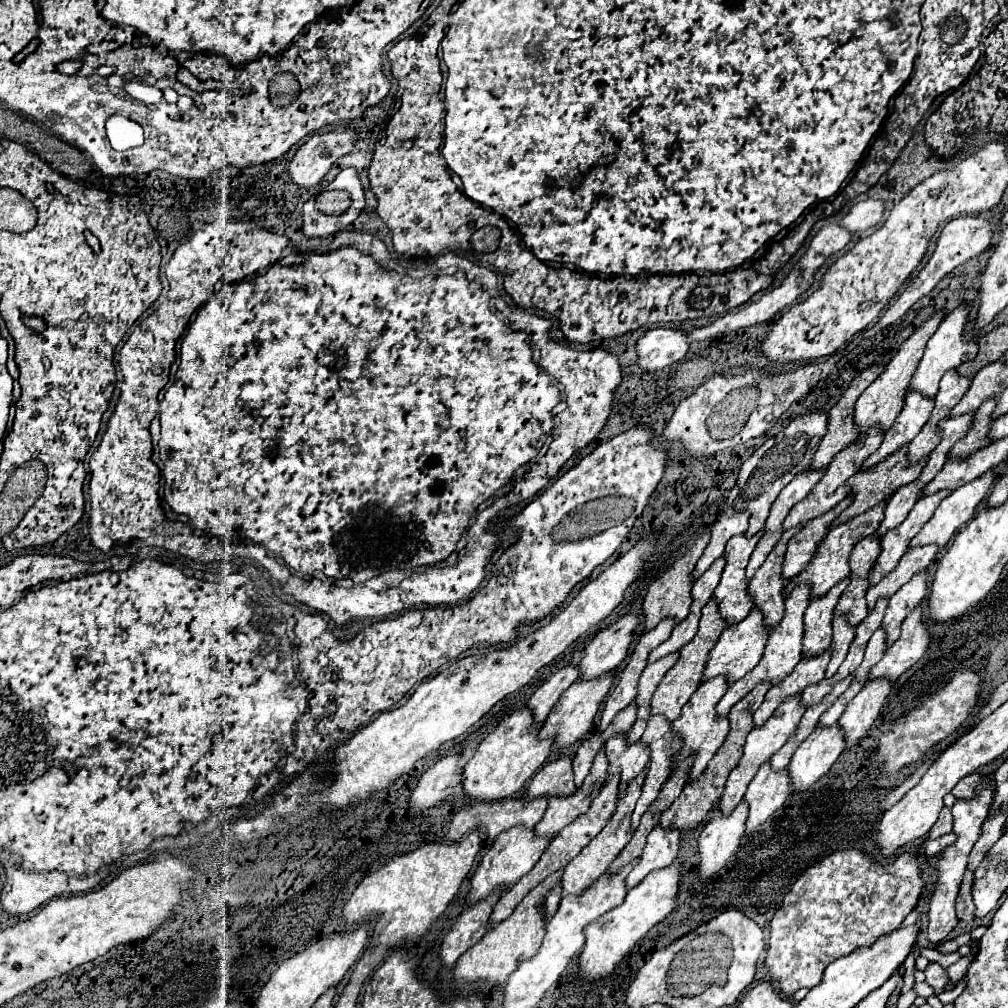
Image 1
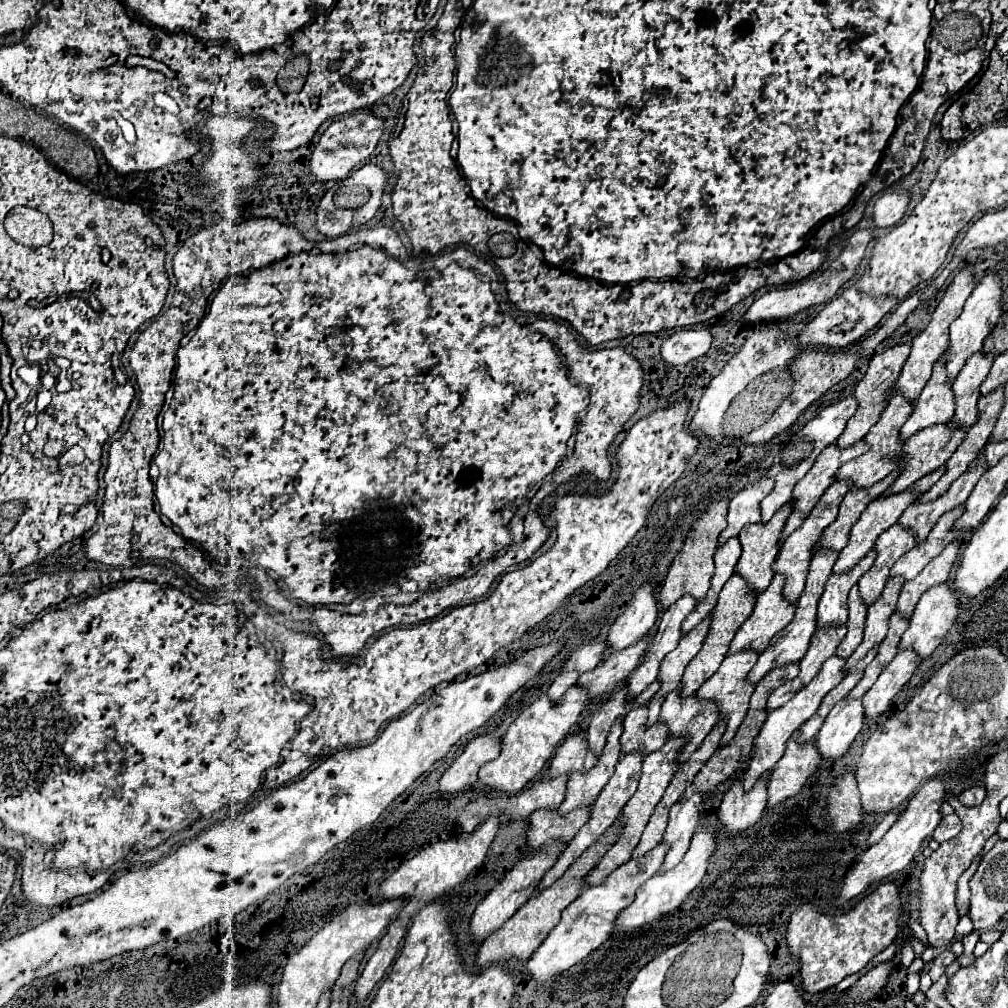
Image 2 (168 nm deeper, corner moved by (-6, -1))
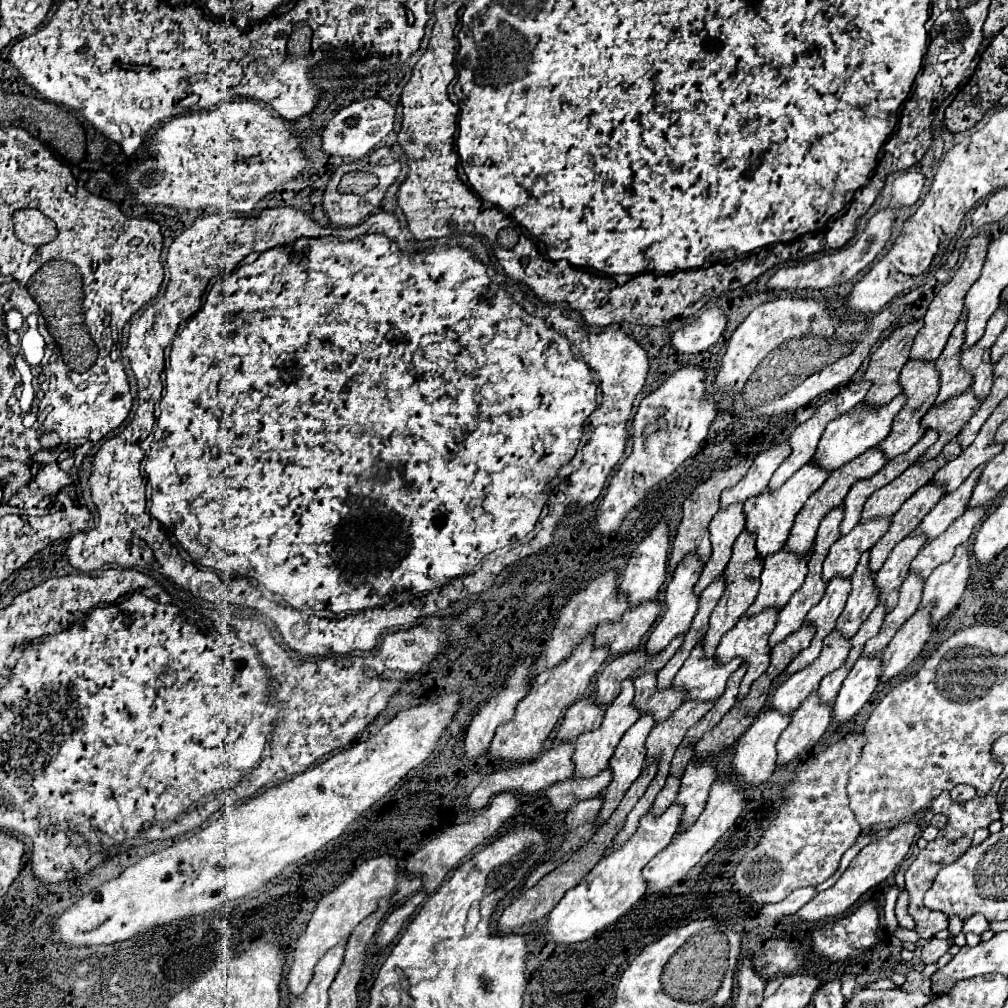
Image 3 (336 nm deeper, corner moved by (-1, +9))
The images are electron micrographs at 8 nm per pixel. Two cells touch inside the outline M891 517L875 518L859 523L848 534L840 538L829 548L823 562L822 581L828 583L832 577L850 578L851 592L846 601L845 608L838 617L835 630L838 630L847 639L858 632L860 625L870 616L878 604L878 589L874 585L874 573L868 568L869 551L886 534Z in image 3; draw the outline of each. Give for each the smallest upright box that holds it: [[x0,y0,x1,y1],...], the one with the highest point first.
[[822,517,891,583],[835,551,878,639]]

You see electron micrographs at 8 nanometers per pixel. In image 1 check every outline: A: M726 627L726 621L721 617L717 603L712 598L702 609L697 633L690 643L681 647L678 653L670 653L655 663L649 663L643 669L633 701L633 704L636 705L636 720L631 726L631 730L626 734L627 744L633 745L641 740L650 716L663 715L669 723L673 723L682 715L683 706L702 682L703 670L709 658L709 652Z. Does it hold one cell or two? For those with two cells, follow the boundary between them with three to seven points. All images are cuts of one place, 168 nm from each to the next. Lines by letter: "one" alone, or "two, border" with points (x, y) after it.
A: two, border (678, 653), (676, 660), (662, 676), (652, 693), (650, 698), (651, 715)

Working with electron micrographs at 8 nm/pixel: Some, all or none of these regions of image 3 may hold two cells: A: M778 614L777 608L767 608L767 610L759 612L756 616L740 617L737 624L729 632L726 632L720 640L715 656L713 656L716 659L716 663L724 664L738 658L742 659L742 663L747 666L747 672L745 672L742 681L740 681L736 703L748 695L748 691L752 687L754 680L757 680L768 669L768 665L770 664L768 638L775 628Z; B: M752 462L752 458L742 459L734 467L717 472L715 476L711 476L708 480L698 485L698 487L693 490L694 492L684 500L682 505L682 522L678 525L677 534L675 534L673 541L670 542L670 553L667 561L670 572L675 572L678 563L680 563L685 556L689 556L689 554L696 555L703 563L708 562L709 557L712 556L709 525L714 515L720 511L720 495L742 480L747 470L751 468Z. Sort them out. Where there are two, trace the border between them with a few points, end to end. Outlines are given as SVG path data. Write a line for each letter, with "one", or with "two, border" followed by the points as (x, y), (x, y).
A: one
B: one

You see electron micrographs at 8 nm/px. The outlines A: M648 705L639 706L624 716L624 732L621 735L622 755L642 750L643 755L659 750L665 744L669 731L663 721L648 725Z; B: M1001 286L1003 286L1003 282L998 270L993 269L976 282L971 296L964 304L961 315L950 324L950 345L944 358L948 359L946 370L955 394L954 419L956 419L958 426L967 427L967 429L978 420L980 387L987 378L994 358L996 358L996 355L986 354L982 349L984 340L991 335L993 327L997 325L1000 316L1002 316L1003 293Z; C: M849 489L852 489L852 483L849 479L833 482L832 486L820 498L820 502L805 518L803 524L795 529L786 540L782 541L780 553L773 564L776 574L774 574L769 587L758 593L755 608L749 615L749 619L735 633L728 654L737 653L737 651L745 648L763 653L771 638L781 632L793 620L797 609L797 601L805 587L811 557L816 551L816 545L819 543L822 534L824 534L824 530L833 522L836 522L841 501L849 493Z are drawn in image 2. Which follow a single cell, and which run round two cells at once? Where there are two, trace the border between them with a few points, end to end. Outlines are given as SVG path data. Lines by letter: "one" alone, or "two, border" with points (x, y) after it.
A: one
B: two, border (981, 350), (974, 353), (965, 362), (953, 378), (952, 383)
C: two, border (776, 574), (781, 573), (785, 578), (782, 594), (787, 599), (796, 601)

